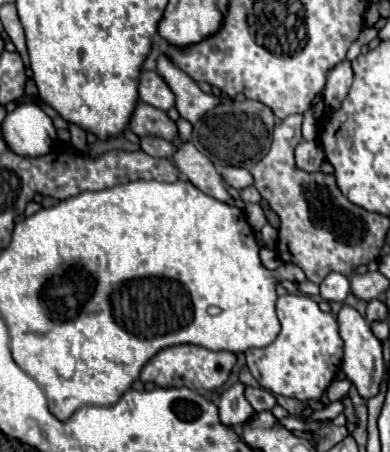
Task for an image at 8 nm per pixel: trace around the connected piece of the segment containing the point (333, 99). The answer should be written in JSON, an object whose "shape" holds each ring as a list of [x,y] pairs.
{"shape":[[[342,60],[340,64],[336,64],[336,68],[332,68],[326,88],[324,88],[324,100],[326,100],[328,110],[340,106],[350,84],[352,84],[352,64],[350,60]]]}

